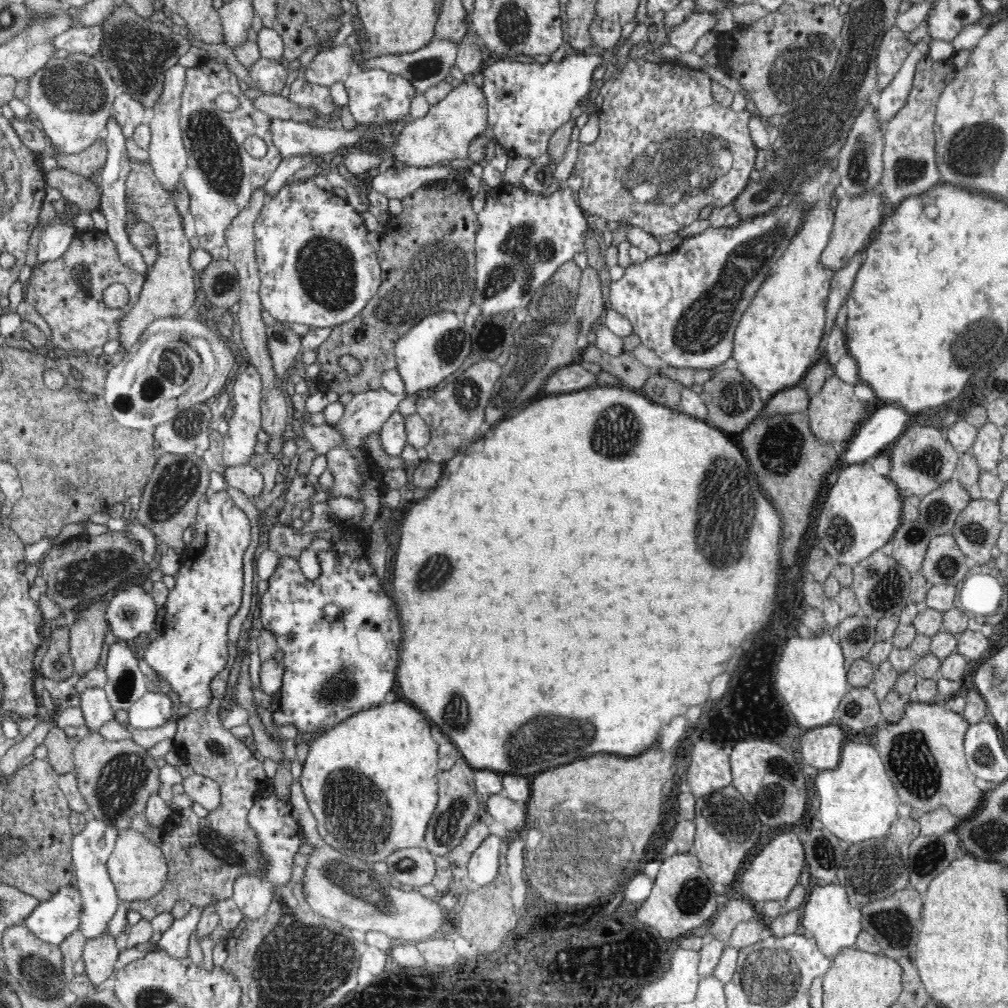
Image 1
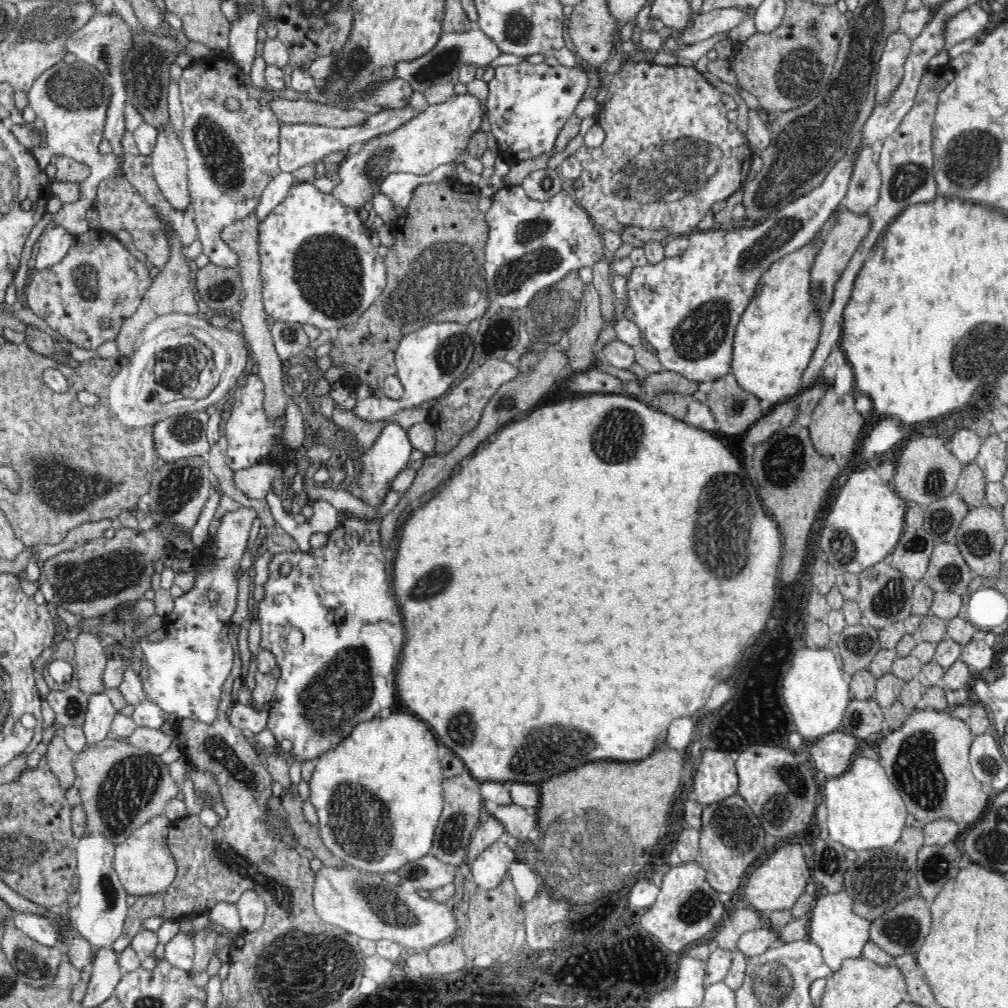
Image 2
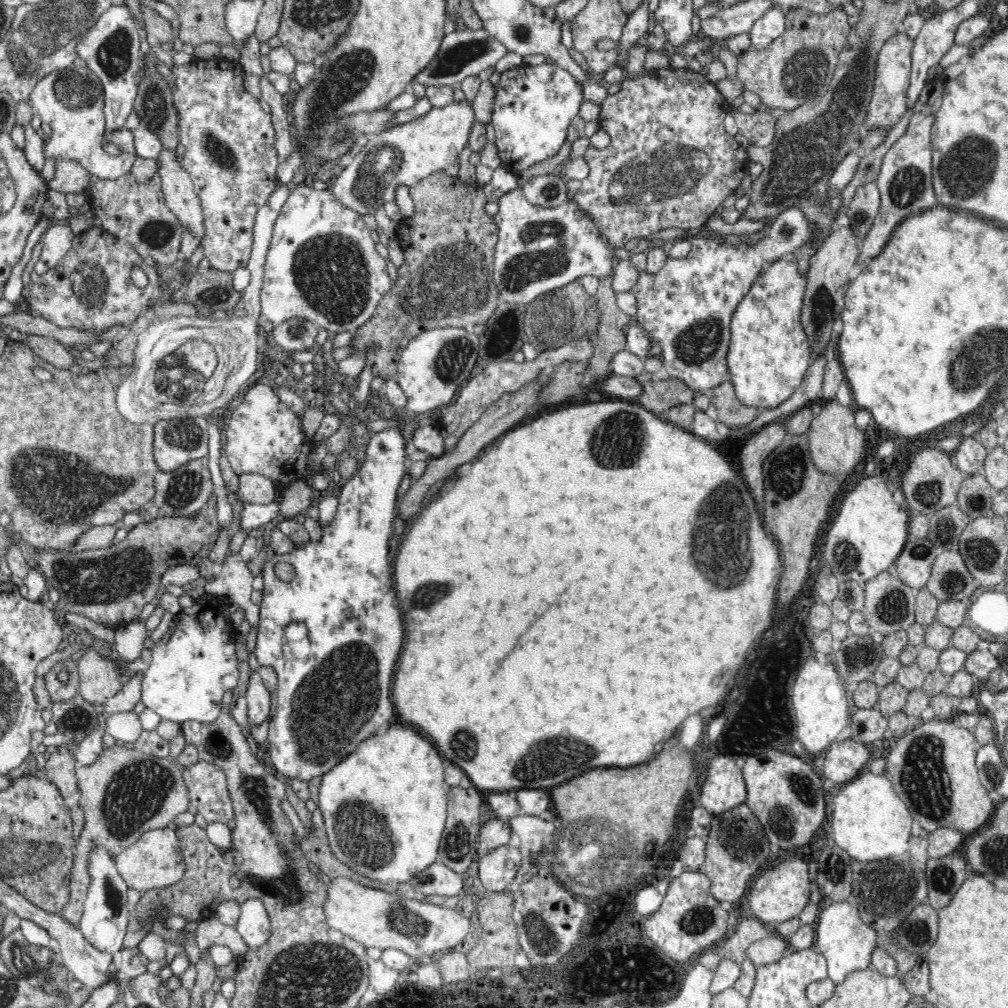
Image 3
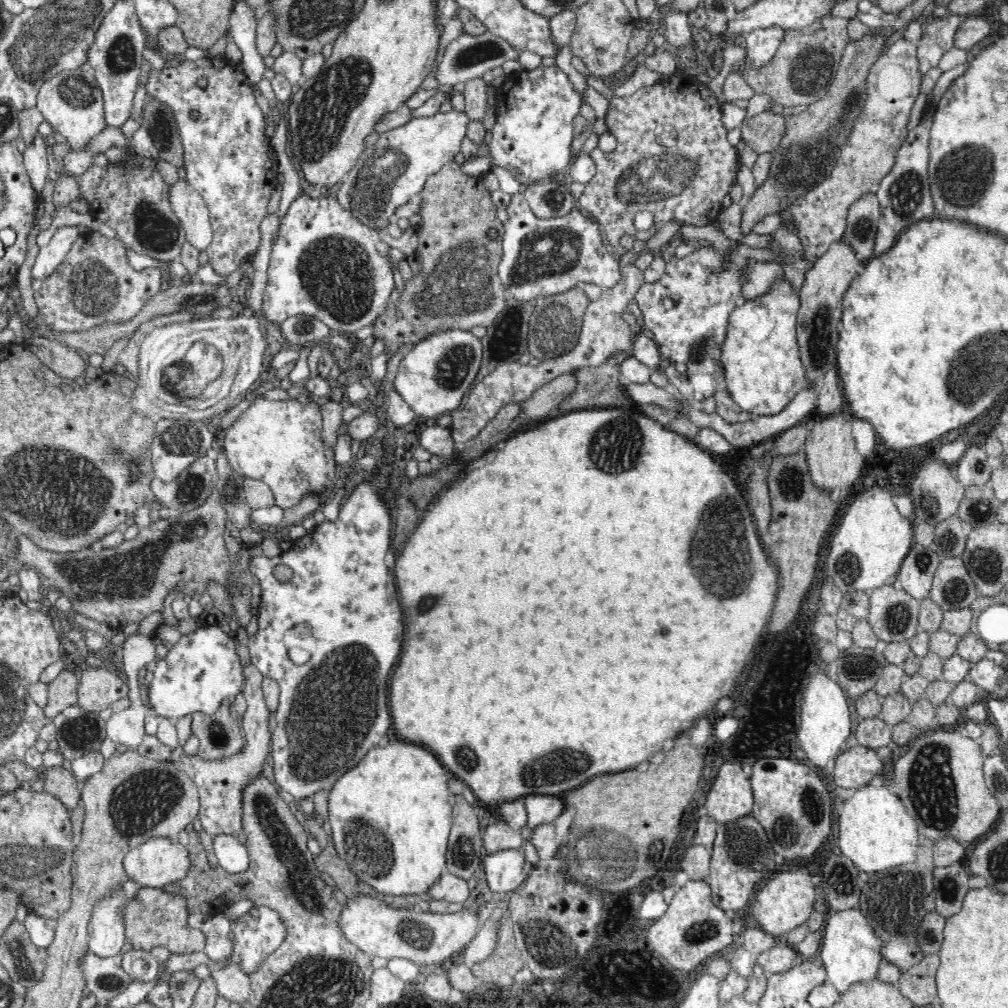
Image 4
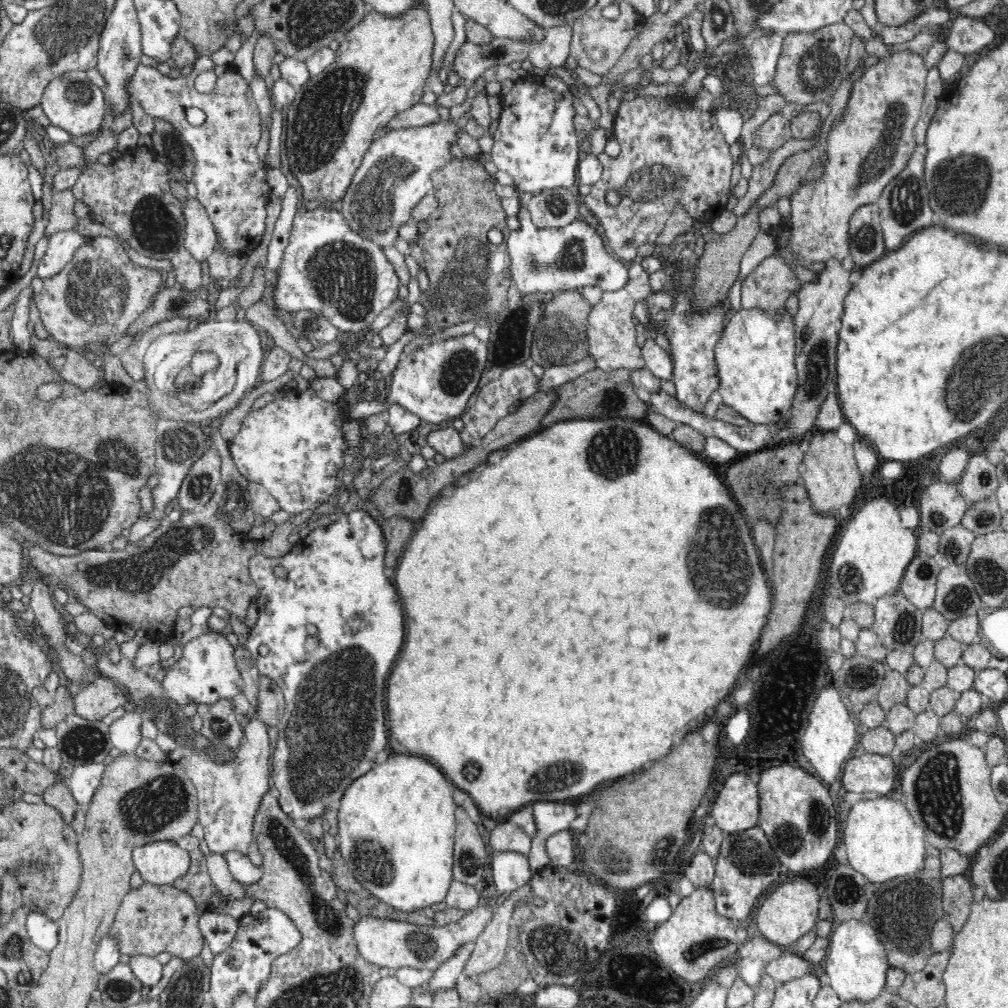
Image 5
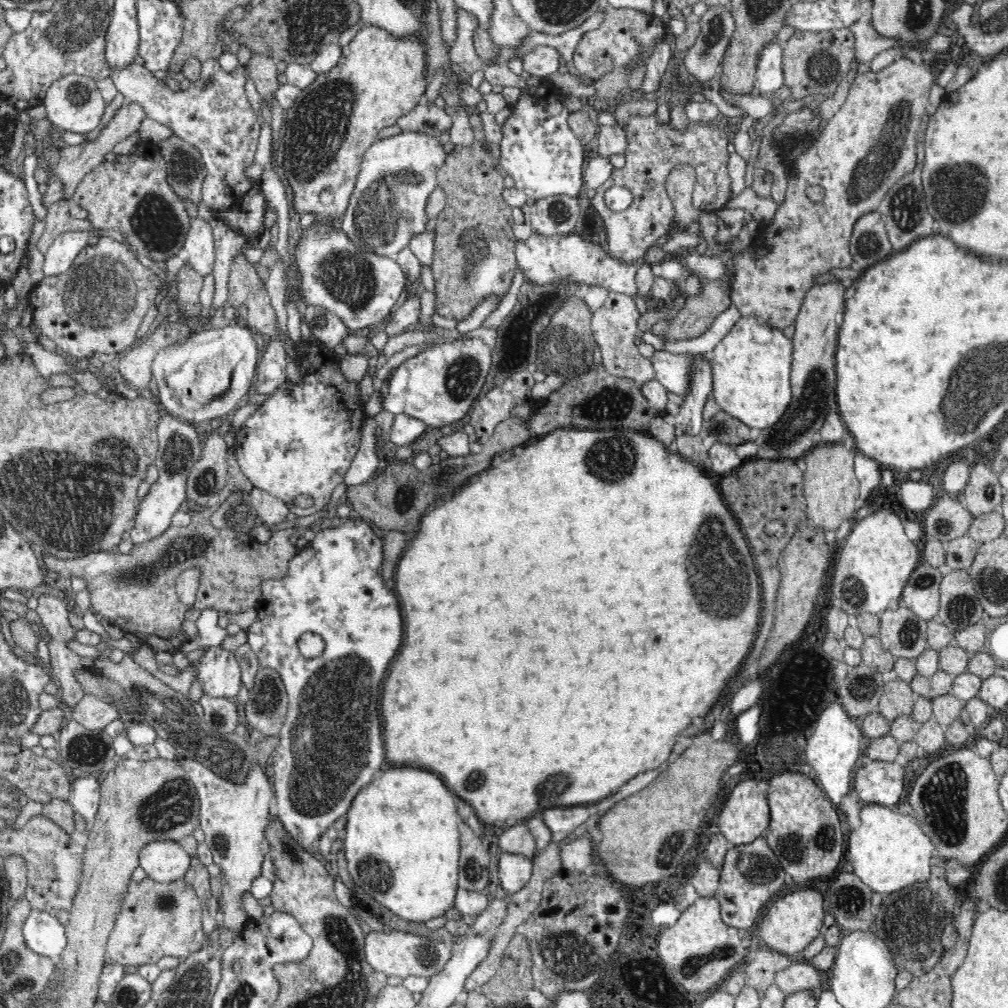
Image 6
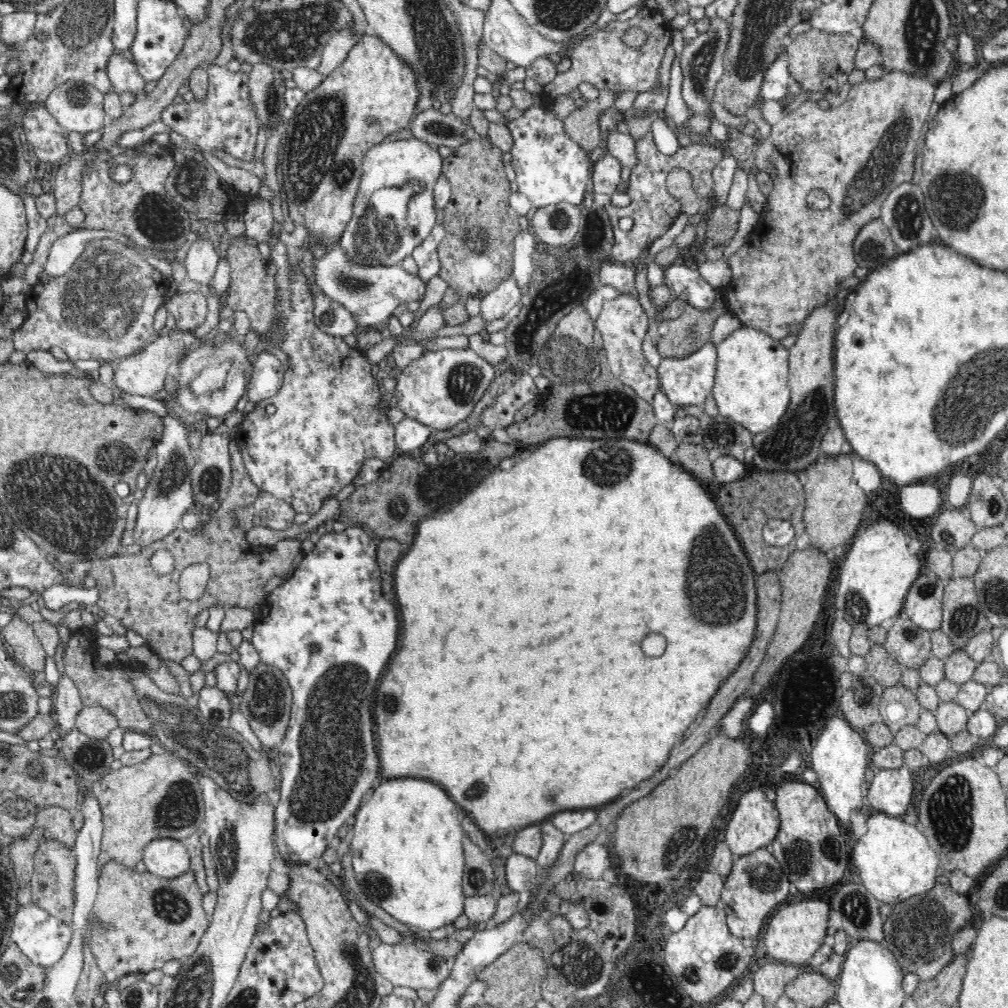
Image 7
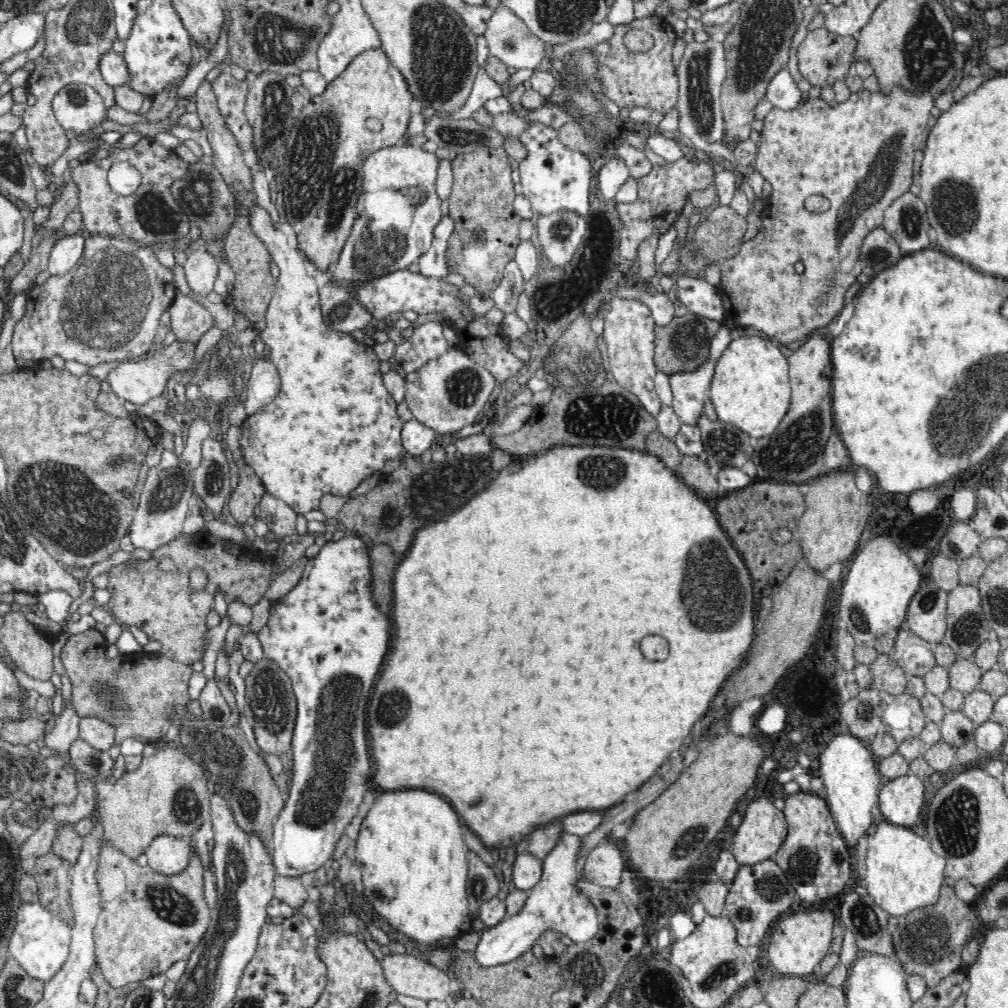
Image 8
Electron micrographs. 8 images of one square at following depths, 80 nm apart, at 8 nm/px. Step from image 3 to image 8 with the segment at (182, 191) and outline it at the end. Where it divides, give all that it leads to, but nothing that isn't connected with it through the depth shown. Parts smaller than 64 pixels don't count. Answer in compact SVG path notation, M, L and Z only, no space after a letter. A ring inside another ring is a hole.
M204 252L187 253L187 260L183 264L188 286L194 294L200 298L208 298L208 294L214 290L214 281L218 276L218 265L212 254Z

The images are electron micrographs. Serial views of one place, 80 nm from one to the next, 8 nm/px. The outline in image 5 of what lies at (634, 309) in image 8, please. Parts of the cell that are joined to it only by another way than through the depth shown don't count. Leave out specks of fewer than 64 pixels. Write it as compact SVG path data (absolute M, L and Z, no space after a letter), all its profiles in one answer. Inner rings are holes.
M640 261L634 262L628 268L628 284L615 291L604 291L598 306L594 306L588 314L588 355L596 360L597 368L604 371L614 371L626 368L629 371L646 369L646 362L642 357L641 348L637 344L636 325L631 322L632 311L636 302L650 294L648 271L642 268Z

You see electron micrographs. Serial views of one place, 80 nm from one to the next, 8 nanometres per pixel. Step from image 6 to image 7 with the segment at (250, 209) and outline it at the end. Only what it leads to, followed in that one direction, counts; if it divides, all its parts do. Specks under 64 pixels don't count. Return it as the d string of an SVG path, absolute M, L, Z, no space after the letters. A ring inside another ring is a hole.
M114 53L110 56L106 69L110 82L118 93L134 92L137 98L148 96L145 78L142 78L132 61ZM208 63L207 77L208 94L206 102L200 104L196 100L190 104L170 104L162 110L159 119L174 128L178 134L186 136L192 145L200 146L204 152L222 150L238 160L251 160L256 152L256 141L259 123L256 119L255 109L249 99L249 78L243 71L232 73L227 67L220 67Z

